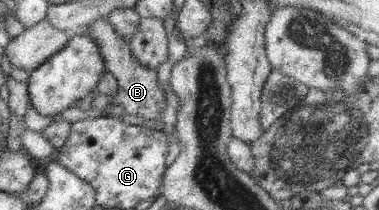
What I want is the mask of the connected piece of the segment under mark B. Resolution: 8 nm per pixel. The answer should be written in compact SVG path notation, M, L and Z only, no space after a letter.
M101 16L97 20L93 20L89 26L86 27L84 33L89 40L92 40L98 46L98 53L104 62L104 69L106 72L110 73L115 80L117 80L117 92L113 97L111 97L111 103L117 104L125 111L125 115L136 115L146 120L159 120L159 112L165 108L163 89L158 84L156 79L156 71L153 69L148 69L147 67L142 67L137 59L132 55L130 51L130 46L126 41L124 41L113 26L107 22L107 16Z

